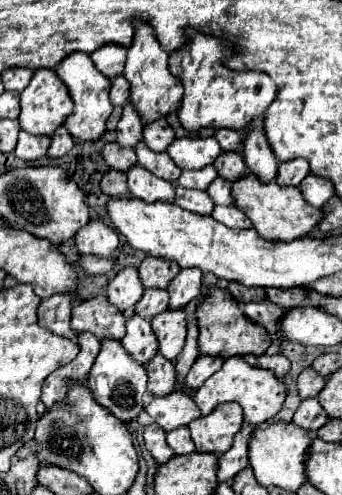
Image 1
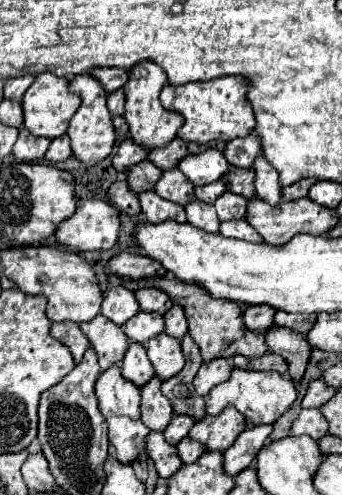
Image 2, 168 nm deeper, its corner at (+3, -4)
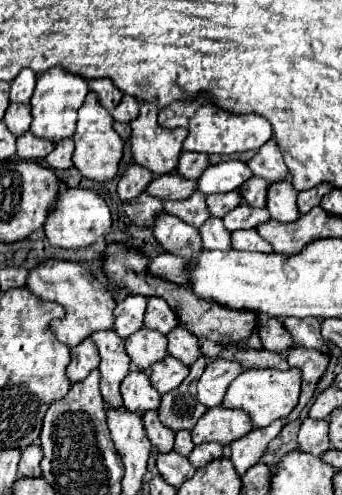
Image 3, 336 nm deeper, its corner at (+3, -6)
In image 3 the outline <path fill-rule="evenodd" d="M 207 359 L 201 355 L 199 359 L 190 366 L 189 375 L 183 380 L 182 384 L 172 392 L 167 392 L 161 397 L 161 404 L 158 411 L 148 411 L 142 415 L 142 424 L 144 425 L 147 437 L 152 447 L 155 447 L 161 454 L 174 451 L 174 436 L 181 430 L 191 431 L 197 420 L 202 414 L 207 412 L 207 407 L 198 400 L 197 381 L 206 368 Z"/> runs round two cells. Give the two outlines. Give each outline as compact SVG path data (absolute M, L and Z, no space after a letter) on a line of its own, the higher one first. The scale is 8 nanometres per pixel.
M201 355L190 366L189 375L182 384L161 397L159 421L175 433L181 430L191 431L199 417L207 412L207 407L198 400L197 390L197 381L205 371L206 363L206 357Z
M158 411L145 412L142 415L142 424L150 444L159 453L165 454L174 451L174 436L176 433L159 421Z

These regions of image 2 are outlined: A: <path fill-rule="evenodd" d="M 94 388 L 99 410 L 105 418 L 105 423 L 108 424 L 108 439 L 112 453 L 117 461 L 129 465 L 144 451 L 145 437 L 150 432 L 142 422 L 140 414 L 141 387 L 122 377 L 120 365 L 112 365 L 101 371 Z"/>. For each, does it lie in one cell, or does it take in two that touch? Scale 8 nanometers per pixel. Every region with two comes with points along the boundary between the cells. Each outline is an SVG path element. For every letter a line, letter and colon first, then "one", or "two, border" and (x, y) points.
A: one

